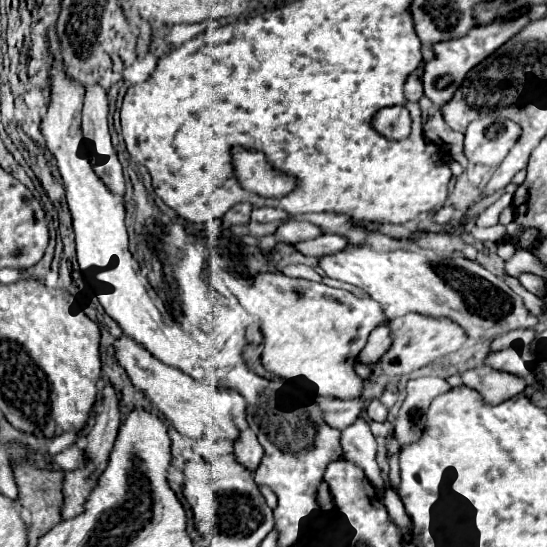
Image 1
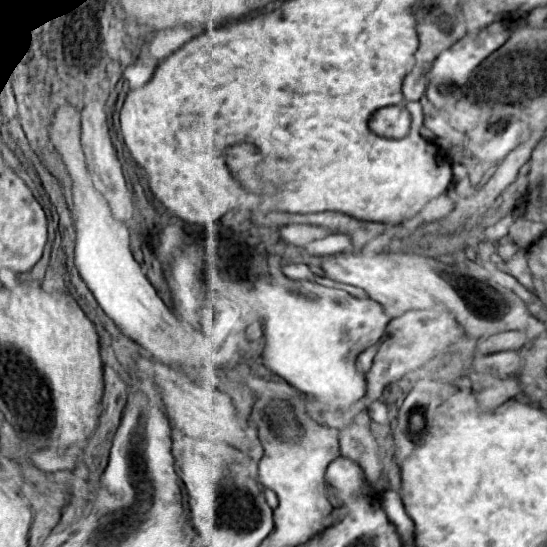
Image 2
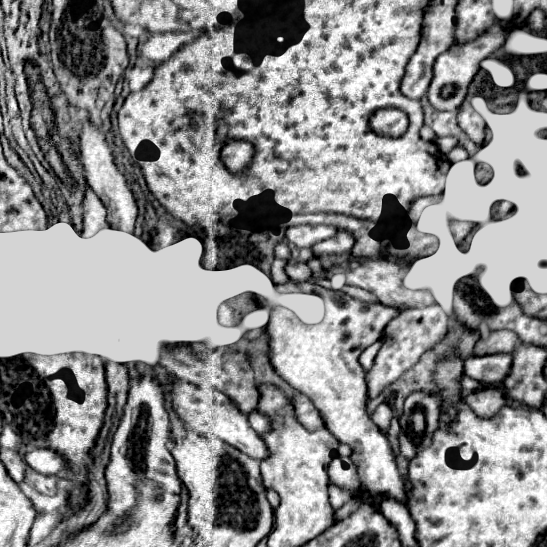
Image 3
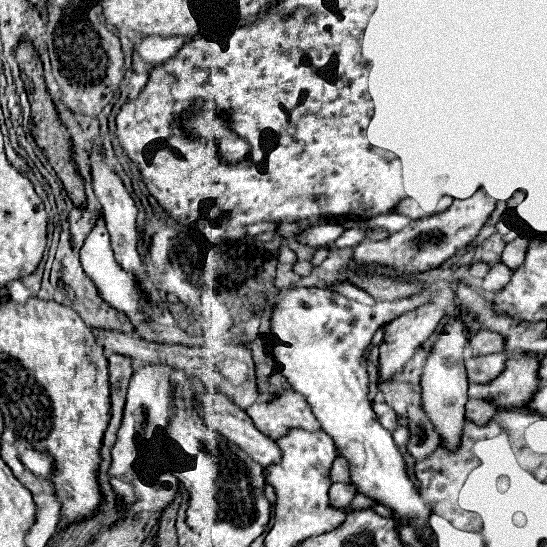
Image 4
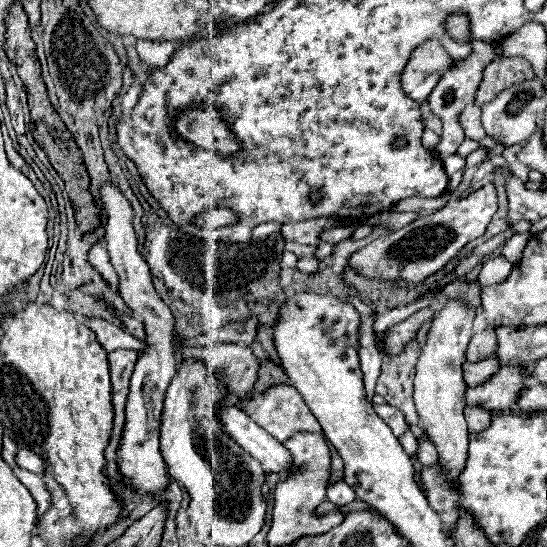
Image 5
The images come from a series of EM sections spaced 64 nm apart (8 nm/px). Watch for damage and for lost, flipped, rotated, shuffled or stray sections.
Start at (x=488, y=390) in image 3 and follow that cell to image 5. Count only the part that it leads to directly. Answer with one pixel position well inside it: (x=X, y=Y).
(x=479, y=420)

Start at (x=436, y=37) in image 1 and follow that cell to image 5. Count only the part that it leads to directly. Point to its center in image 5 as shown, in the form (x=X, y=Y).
(x=430, y=62)

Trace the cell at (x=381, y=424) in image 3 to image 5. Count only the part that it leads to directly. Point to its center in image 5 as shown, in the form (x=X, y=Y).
(x=388, y=413)

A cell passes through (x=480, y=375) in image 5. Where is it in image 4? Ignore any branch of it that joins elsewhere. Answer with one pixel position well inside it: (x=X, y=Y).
(x=482, y=370)

